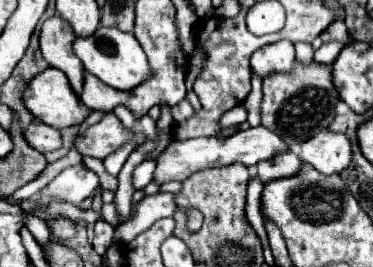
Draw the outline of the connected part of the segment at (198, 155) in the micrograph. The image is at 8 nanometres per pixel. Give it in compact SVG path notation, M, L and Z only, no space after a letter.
M257 126L257 128L249 128L249 130L241 130L237 134L233 134L227 140L215 140L215 138L191 138L185 142L177 142L173 140L157 158L157 168L153 174L153 180L157 184L165 184L171 180L183 182L185 178L189 178L193 172L211 168L211 166L227 166L231 162L243 162L245 166L255 166L261 160L271 160L277 154L287 152L289 146L283 142L283 138L279 138L275 132Z

